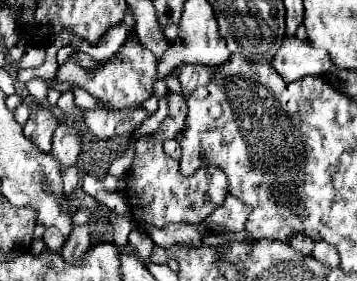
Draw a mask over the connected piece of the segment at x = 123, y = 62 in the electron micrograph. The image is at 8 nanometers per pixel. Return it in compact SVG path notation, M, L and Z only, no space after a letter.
M126 40L126 44L120 48L120 52L104 64L100 70L86 70L76 64L76 54L68 58L68 62L60 68L58 80L72 80L84 90L88 90L92 96L98 100L106 102L112 110L122 110L122 108L138 108L146 98L152 94L154 78L156 78L156 56L150 50L144 50L138 40Z

